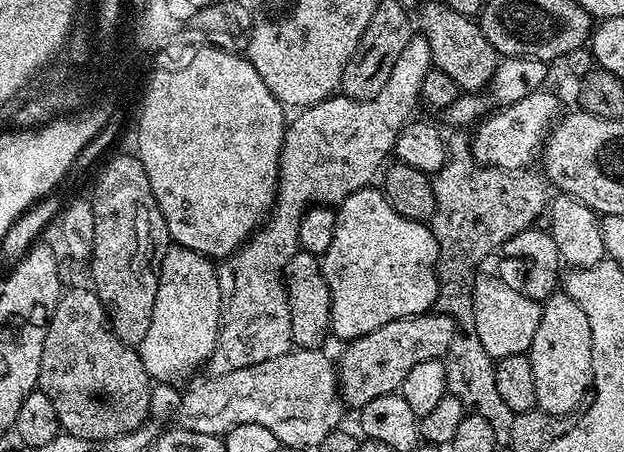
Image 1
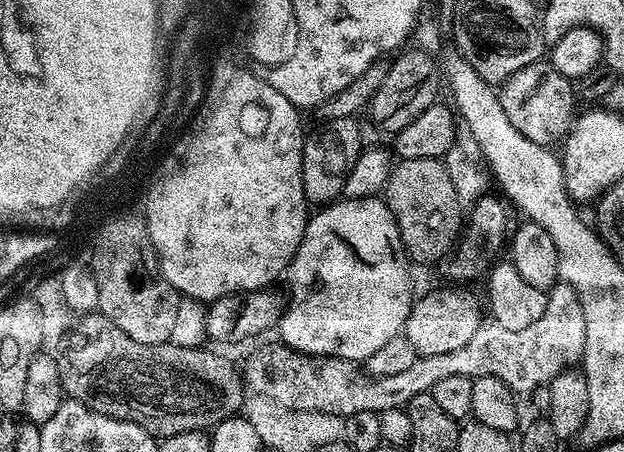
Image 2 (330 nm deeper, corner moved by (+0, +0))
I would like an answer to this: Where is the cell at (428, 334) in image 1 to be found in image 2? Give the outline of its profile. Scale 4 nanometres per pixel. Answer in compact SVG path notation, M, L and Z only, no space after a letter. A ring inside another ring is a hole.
M436 288L424 297L413 299L412 309L404 323L403 336L416 351L417 357L430 354L447 354L450 350L459 350L474 338L476 331L482 326L480 320L482 304L476 301L472 292L463 292L460 288Z

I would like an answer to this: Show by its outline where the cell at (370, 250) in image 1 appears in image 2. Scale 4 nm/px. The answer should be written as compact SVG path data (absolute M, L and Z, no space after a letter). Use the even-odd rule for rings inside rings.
M364 196L361 200L341 198L313 211L302 242L288 265L286 281L292 287L292 297L287 297L286 311L280 317L279 339L308 356L367 361L374 350L382 350L390 338L404 331L414 299L411 270L400 231L383 199L375 196Z

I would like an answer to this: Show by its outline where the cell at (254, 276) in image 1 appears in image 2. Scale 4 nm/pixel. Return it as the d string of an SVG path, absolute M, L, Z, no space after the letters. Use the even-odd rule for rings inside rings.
M557 282L546 294L548 305L538 318L538 322L530 322L523 330L506 330L506 326L498 326L495 322L485 323L462 346L459 350L450 350L447 354L430 354L416 359L414 366L402 370L402 374L393 376L378 376L365 378L362 368L355 360L343 360L337 356L308 356L289 348L283 342L276 344L264 344L248 361L242 364L242 379L249 393L265 396L278 406L286 406L290 410L306 410L307 412L321 412L322 414L334 414L338 417L346 417L350 414L362 414L363 412L382 413L386 410L404 408L414 398L423 392L431 392L432 387L441 378L451 378L453 374L463 376L493 376L502 382L510 391L517 394L530 394L535 388L543 388L551 384L552 379L559 372L571 369L579 365L584 359L584 343L586 342L586 318L582 318L582 306L578 302L578 294L570 285Z

